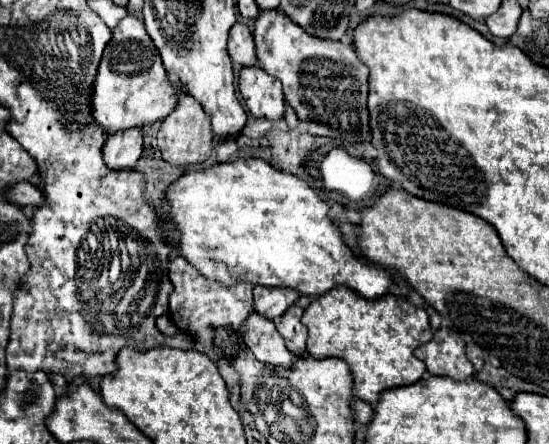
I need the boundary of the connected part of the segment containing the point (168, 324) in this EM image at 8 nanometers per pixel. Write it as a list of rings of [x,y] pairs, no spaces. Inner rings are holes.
[[[163,314],[159,320],[157,320],[157,328],[159,328],[159,332],[161,334],[165,334],[165,336],[175,336],[179,330],[173,326],[173,322],[171,322],[171,318],[167,316],[167,314]]]

